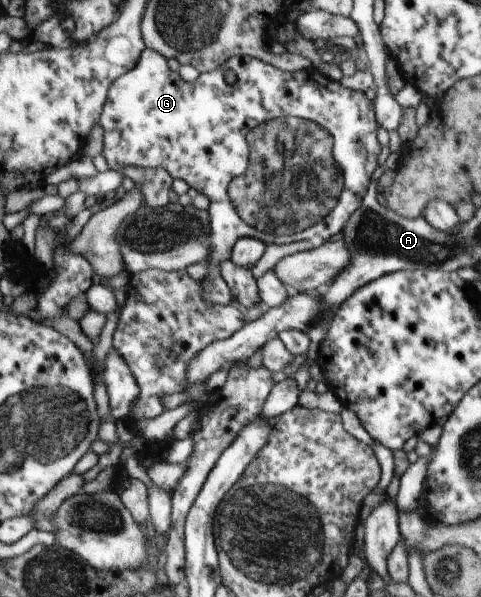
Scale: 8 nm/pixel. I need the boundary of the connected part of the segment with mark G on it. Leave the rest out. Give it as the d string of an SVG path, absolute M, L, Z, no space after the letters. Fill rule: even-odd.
M144 48L135 68L121 75L119 80L111 86L104 105L104 112L101 113L100 123L102 130L102 151L101 154L112 171L120 171L125 166L135 168L163 168L172 178L181 178L186 184L195 188L198 194L202 194L208 200L207 220L209 223L208 246L211 247L211 254L206 258L206 273L200 280L200 295L208 305L225 306L232 302L232 293L228 283L224 281L220 273L220 265L230 257L231 250L237 240L241 238L257 238L265 246L273 243L276 245L288 244L297 241L306 241L313 237L329 241L339 235L343 225L354 210L361 206L363 195L369 184L369 176L377 166L376 156L381 152L375 140L377 124L376 116L373 116L371 102L365 98L365 93L354 91L343 87L337 79L331 79L323 75L319 70L313 69L310 75L303 73L294 74L281 71L269 63L261 62L259 59L242 56L228 58L218 69L208 73L199 73L195 80L183 81L176 71L167 67L166 60L157 51ZM225 72L233 72L235 81L227 84Z

